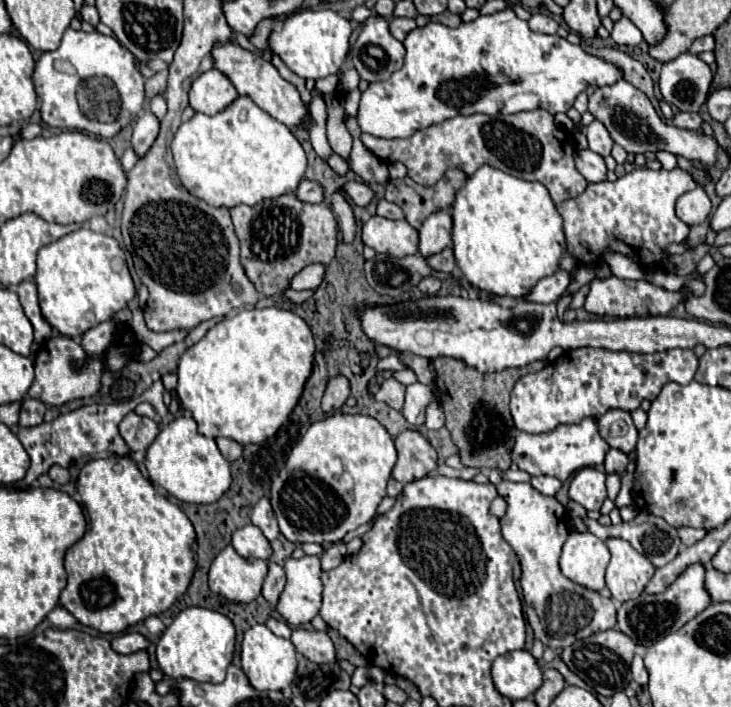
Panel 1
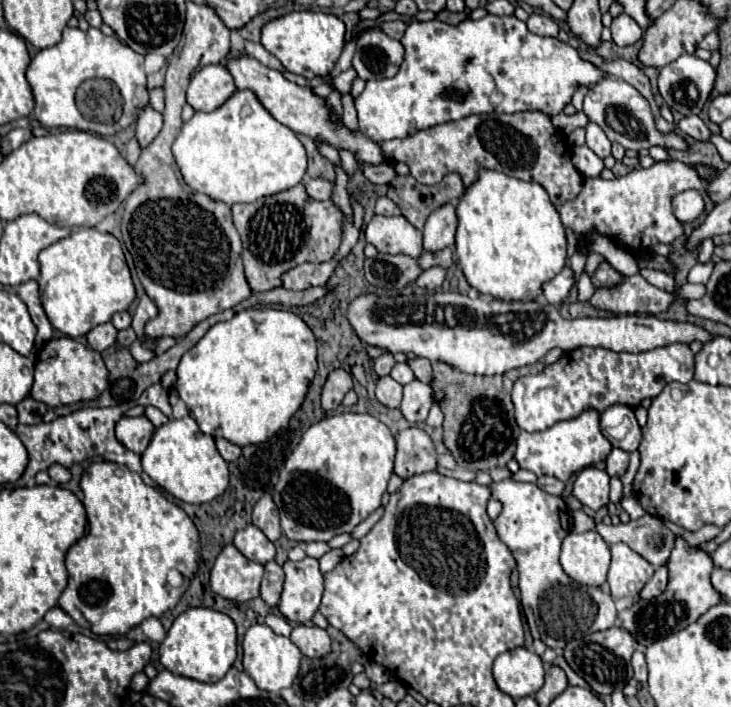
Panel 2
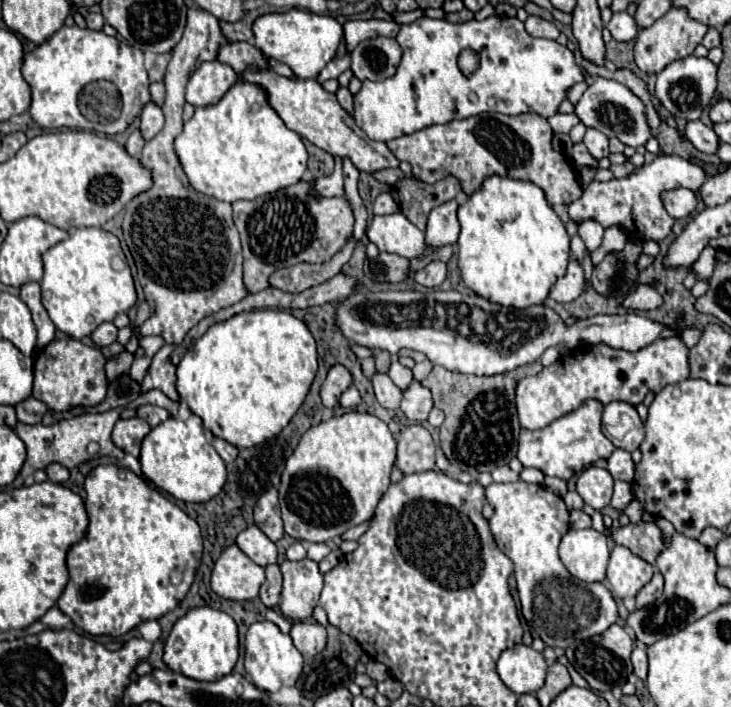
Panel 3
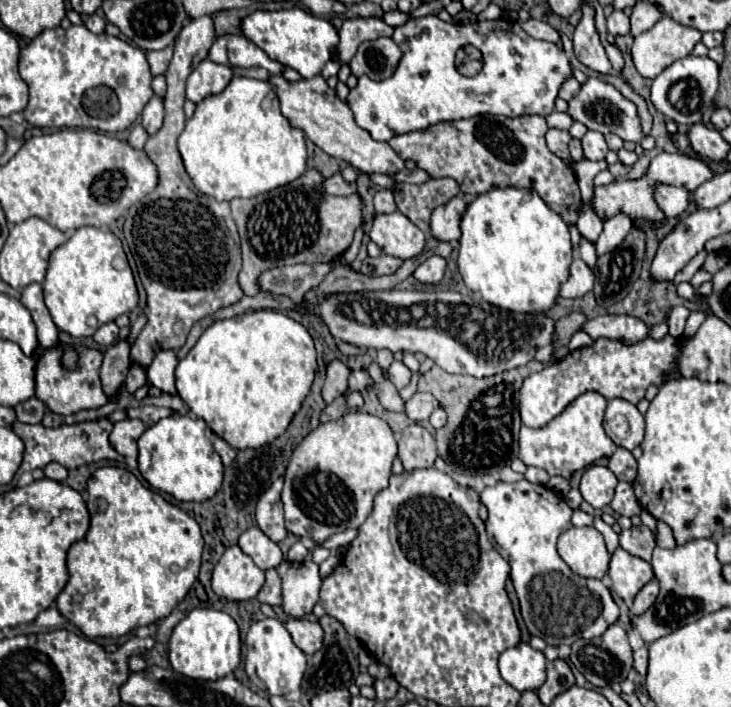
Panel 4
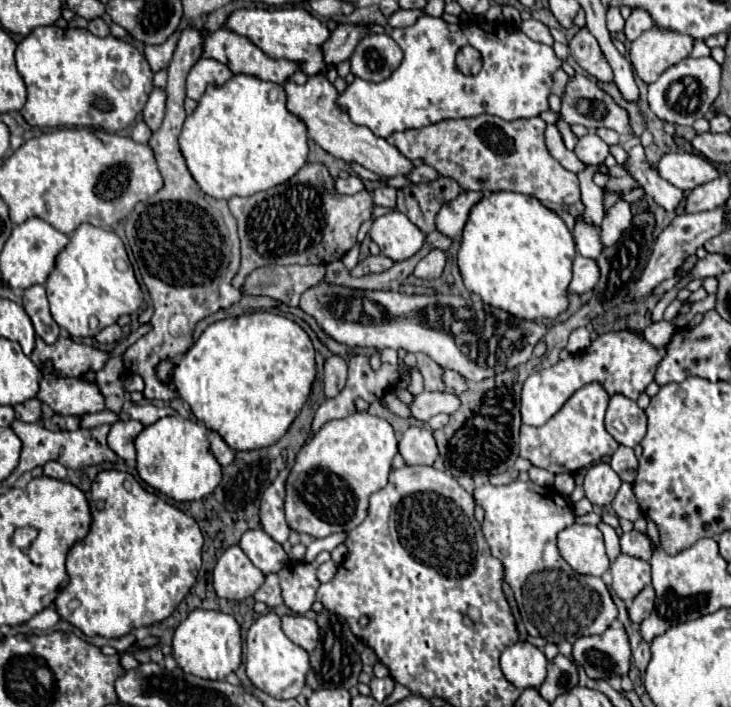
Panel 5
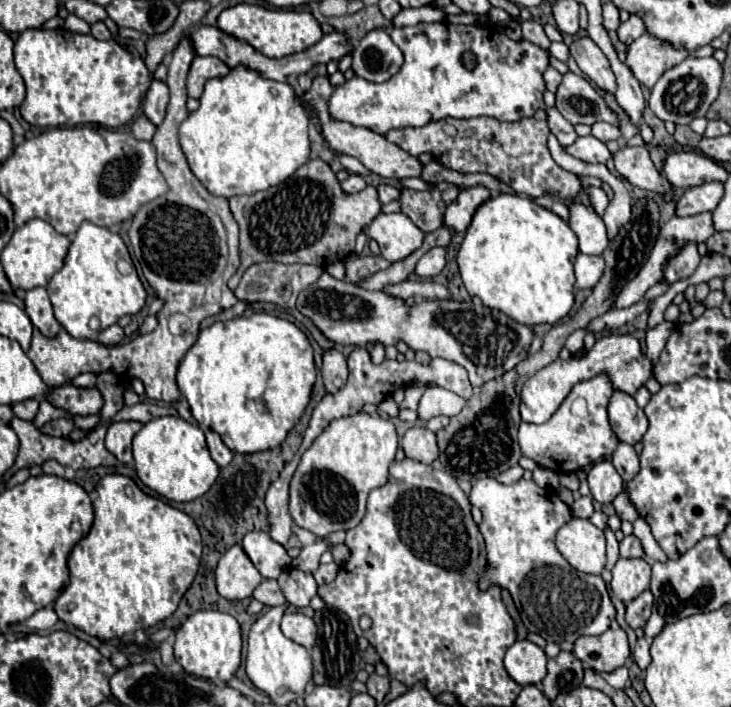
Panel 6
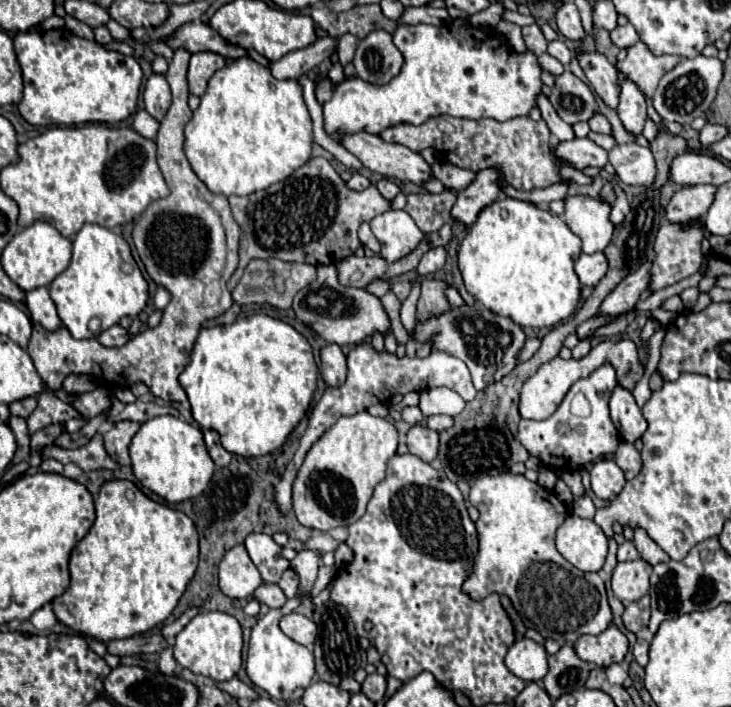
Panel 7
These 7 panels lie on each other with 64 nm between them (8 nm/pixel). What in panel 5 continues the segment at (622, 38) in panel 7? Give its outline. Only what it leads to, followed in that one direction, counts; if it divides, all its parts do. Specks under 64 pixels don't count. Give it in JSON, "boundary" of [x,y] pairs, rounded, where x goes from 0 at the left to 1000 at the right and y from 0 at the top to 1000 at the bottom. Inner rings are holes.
{"boundary":[[[867,11],[862,25],[856,28],[856,40],[854,40],[854,48],[859,57],[870,57],[878,45],[889,42],[895,37],[895,25],[889,23],[886,14],[881,11]]]}

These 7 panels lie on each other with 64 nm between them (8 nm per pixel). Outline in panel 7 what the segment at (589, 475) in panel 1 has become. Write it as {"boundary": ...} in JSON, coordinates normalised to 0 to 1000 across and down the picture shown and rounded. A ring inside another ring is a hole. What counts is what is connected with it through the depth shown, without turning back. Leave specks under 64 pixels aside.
{"boundary":[[[826,648],[826,651],[818,651],[810,665],[807,665],[807,682],[810,682],[810,693],[813,699],[821,704],[821,707],[829,707],[829,710],[837,710],[851,687],[854,687],[854,670],[851,665],[843,659],[840,651],[834,648]]]}

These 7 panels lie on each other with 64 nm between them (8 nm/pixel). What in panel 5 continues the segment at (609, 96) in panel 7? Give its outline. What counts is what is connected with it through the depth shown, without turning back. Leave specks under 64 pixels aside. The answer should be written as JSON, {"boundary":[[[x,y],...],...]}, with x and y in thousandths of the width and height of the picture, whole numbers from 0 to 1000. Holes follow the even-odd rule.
{"boundary":[[[804,37],[793,40],[791,48],[780,57],[780,71],[785,85],[807,102],[815,113],[821,116],[834,116],[837,113],[837,96],[832,96],[832,88],[826,85],[826,76],[818,65],[818,57],[807,48]]]}

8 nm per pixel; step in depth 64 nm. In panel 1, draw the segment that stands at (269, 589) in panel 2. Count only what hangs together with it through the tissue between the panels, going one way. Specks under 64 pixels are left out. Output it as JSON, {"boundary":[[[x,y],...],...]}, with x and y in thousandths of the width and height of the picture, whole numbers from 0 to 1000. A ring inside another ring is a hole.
{"boundary":[[[369,798],[367,801],[367,815],[361,820],[361,829],[358,829],[358,843],[372,854],[378,857],[386,835],[389,835],[389,826],[391,826],[391,812],[389,812],[389,803],[380,801],[380,798]]]}

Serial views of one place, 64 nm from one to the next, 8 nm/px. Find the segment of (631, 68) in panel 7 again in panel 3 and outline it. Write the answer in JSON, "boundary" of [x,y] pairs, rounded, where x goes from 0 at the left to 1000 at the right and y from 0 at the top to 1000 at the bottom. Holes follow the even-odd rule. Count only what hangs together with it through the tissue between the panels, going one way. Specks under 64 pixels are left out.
{"boundary":[[[922,8],[917,11],[903,28],[897,28],[892,37],[881,40],[876,45],[876,51],[870,54],[870,68],[867,68],[867,85],[873,91],[876,99],[881,102],[906,102],[917,88],[944,79],[949,74],[949,68],[960,59],[963,48],[969,45],[969,37],[944,25],[941,14],[933,8]]]}

